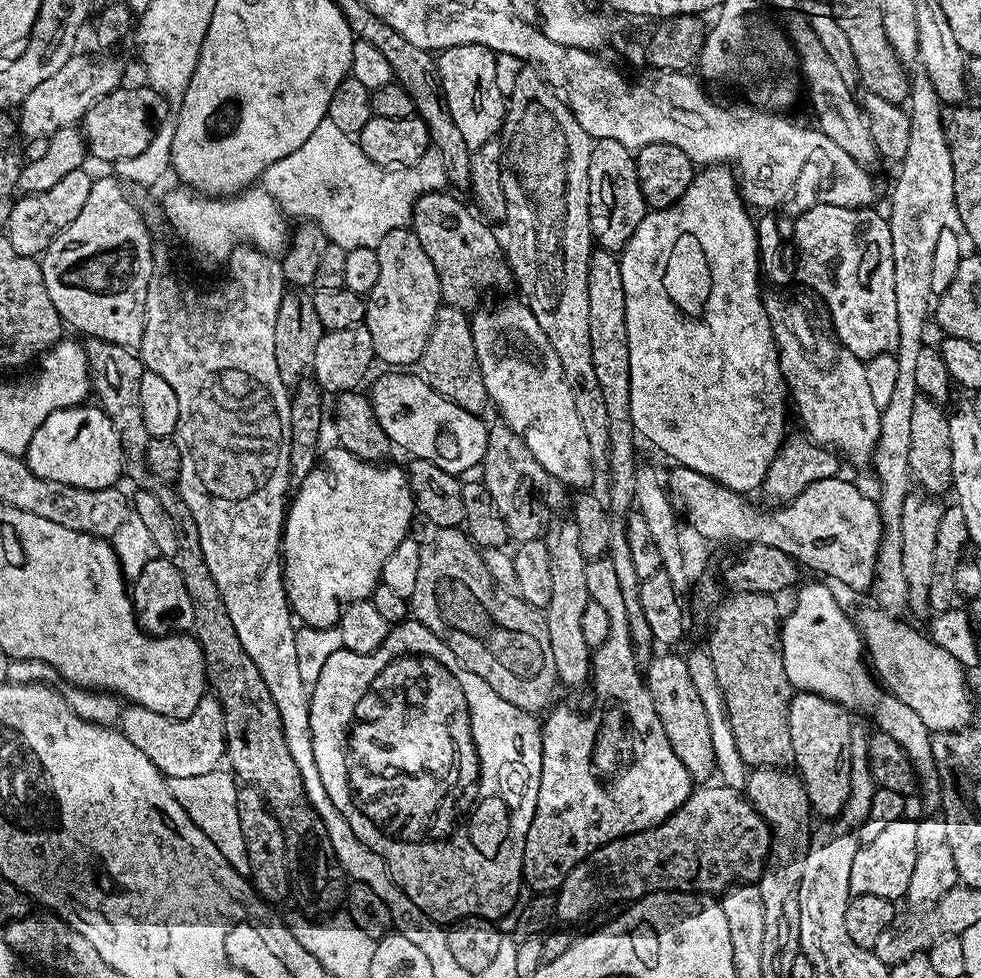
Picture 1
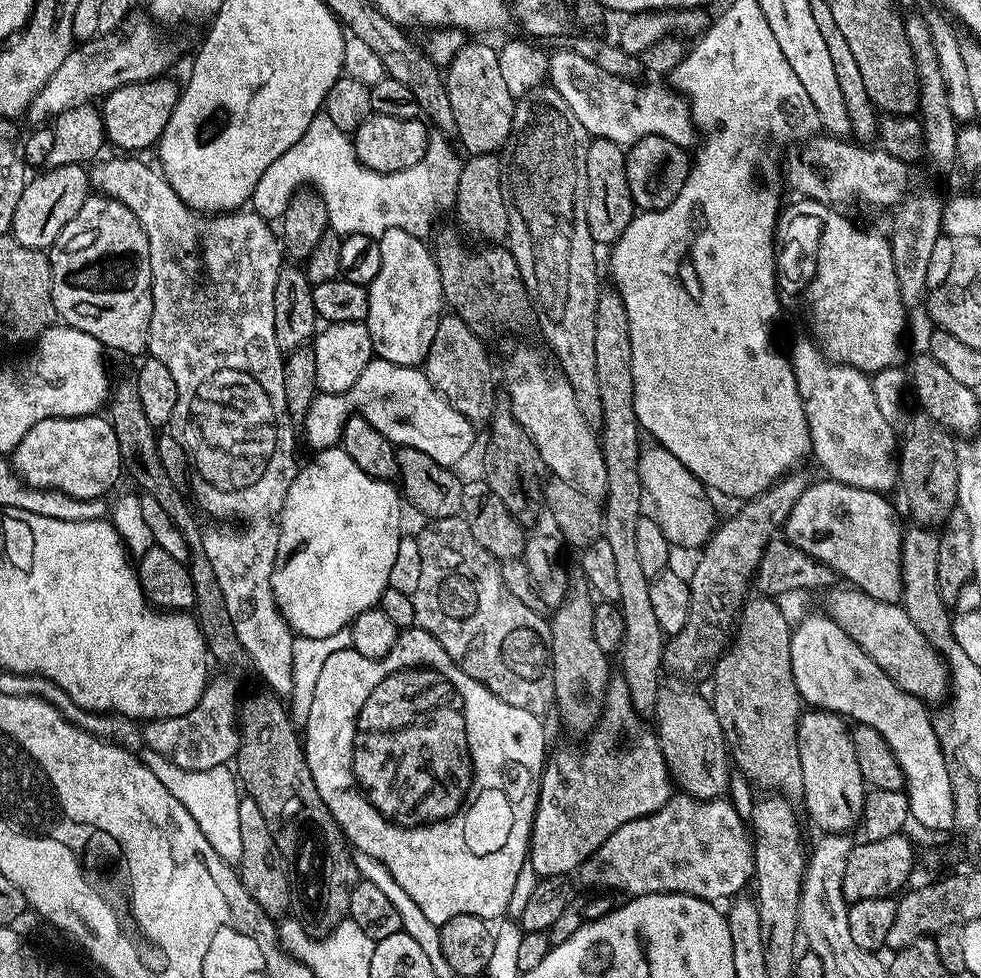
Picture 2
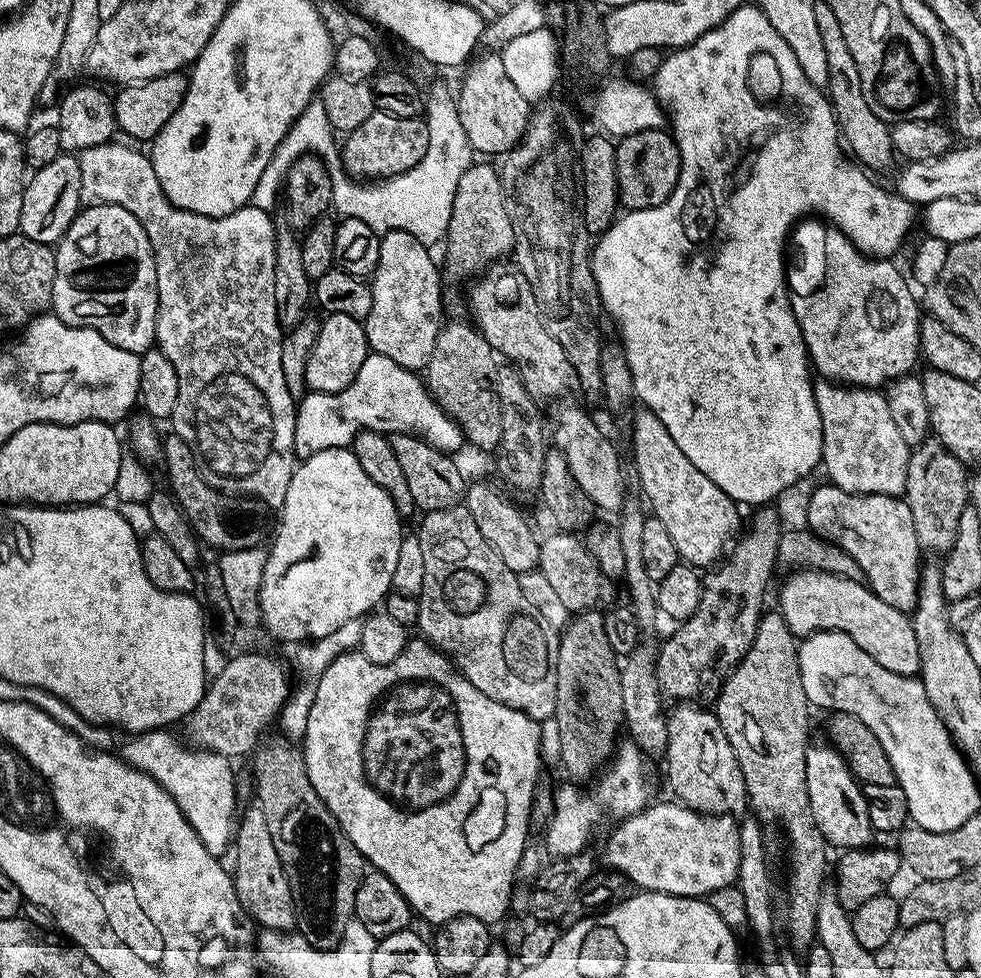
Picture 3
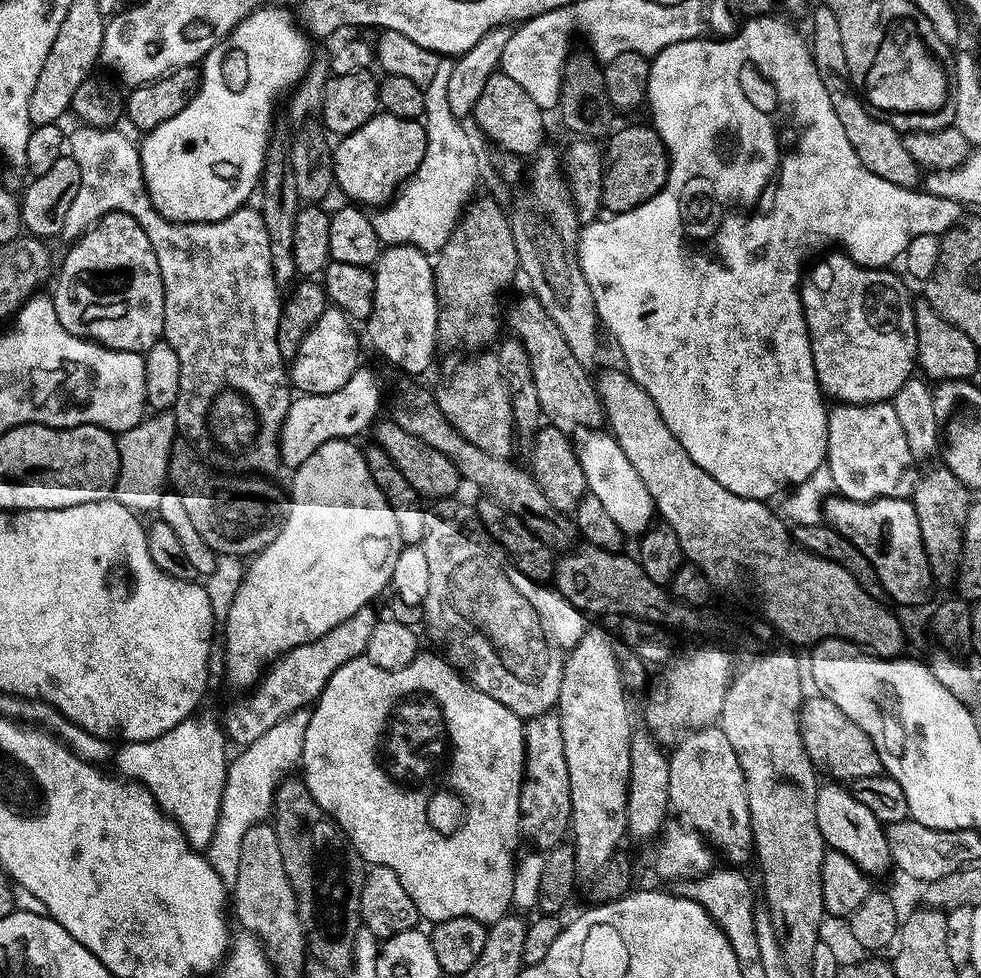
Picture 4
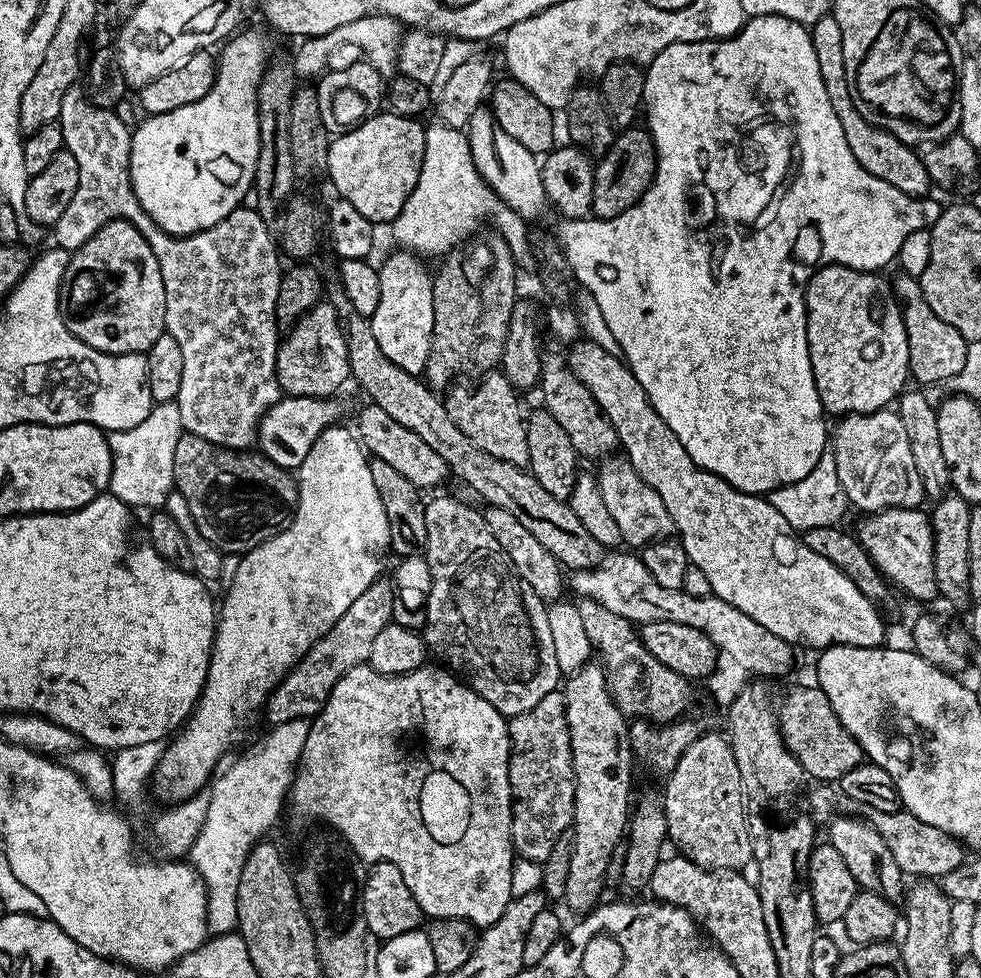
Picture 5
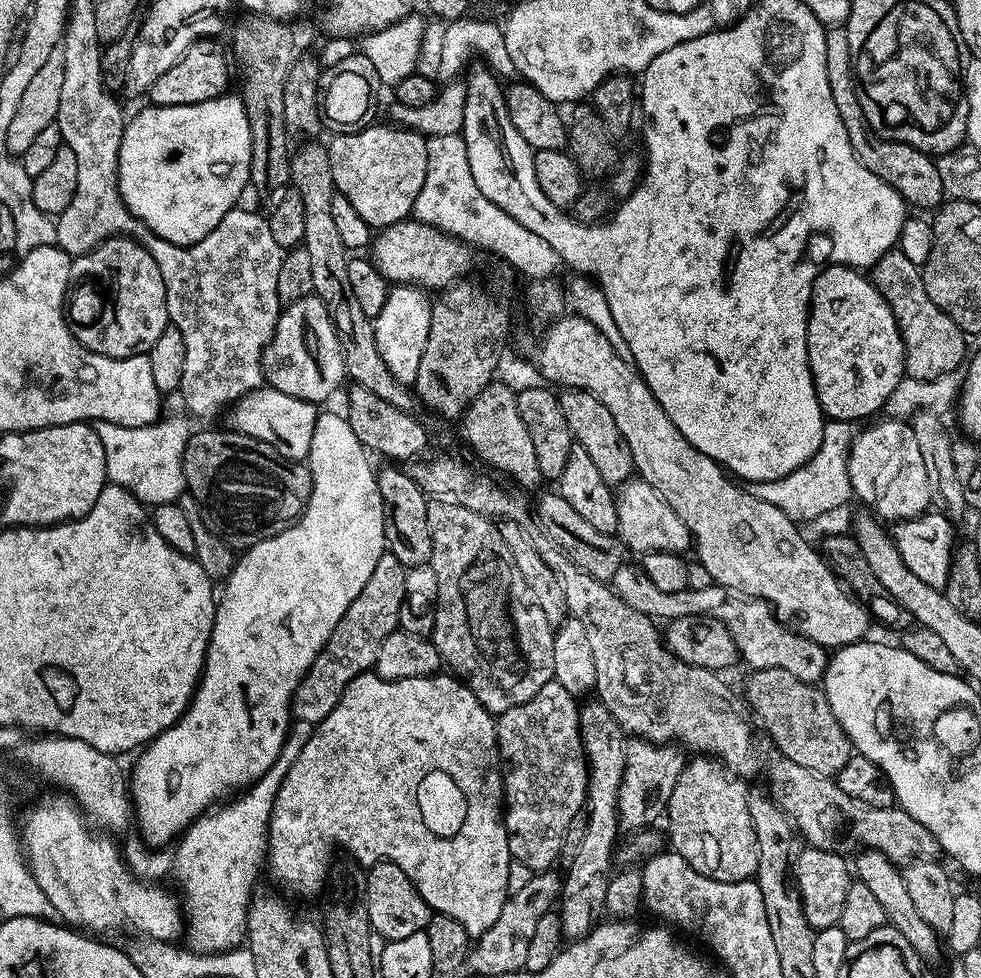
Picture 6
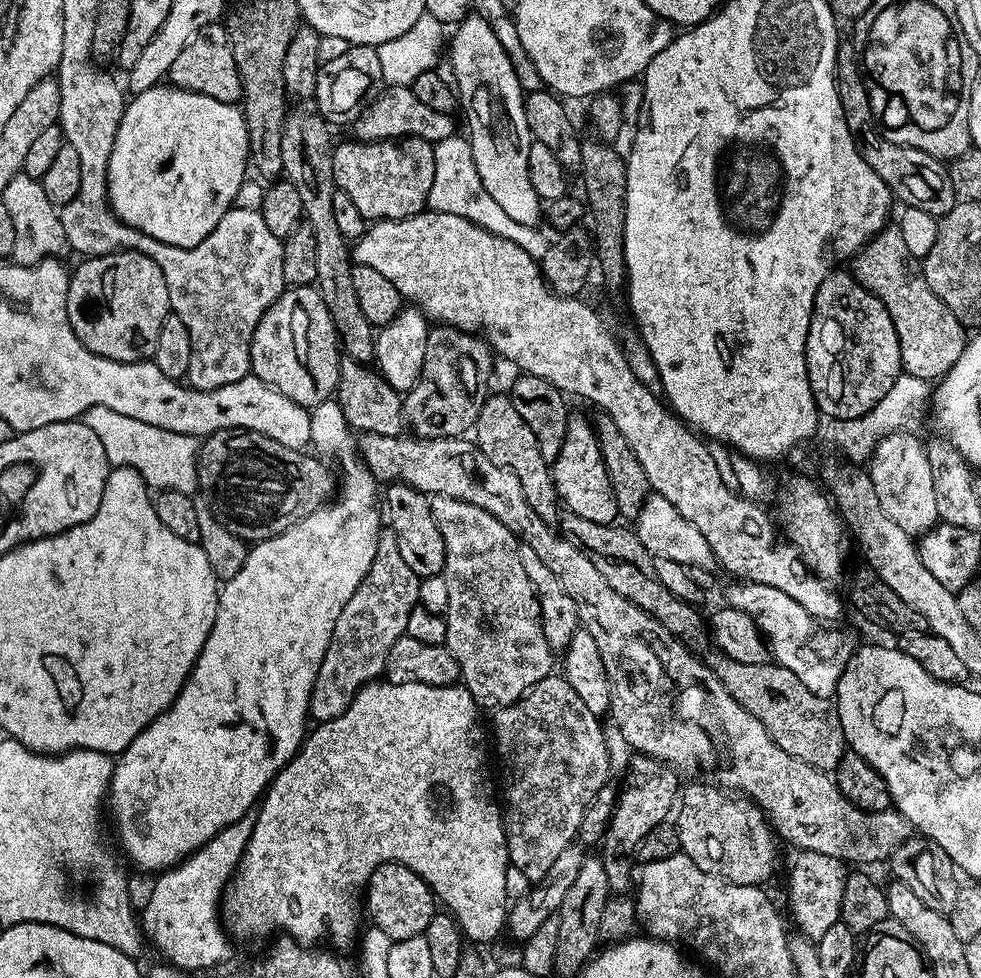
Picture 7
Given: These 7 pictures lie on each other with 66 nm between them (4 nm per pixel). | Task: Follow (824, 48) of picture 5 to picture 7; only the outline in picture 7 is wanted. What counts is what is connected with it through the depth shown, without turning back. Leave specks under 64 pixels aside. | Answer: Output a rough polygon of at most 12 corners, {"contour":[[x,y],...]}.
{"contour":[[853,45],[838,98],[862,158],[901,205],[937,218],[958,202],[945,161],[890,142]]}

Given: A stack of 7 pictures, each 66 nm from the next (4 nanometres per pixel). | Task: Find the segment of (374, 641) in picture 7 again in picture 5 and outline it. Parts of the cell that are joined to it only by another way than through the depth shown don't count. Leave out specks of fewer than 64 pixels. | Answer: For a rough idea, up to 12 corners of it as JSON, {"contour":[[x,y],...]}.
{"contour":[[376,580],[285,674],[274,725],[316,717],[346,670],[392,623],[393,581]]}

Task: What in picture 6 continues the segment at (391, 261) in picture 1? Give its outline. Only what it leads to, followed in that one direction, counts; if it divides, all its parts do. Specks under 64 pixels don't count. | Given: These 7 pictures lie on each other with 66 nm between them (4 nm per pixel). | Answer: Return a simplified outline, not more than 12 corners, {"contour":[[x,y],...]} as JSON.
{"contour":[[396,284],[374,318],[390,374],[415,385],[433,301]]}

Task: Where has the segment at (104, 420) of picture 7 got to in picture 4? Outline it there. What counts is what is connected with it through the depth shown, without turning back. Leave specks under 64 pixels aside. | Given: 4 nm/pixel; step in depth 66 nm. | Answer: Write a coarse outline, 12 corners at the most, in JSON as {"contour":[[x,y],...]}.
{"contour":[[160,410],[119,433],[114,498],[152,512],[168,484],[176,418]]}

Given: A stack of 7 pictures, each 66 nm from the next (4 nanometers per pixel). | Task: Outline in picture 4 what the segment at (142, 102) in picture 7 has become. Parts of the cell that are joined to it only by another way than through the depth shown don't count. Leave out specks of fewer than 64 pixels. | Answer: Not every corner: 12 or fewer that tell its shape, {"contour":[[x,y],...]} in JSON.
{"contour":[[261,6],[209,50],[190,102],[139,141],[179,224],[218,222],[264,175],[272,100],[313,41]]}

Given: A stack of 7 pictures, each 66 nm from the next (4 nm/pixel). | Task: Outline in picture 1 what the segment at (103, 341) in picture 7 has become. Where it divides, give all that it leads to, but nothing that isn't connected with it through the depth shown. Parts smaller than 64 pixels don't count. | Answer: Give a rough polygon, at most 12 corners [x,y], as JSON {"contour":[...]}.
{"contour":[[115,175],[42,254],[69,329],[142,342],[154,241]]}

